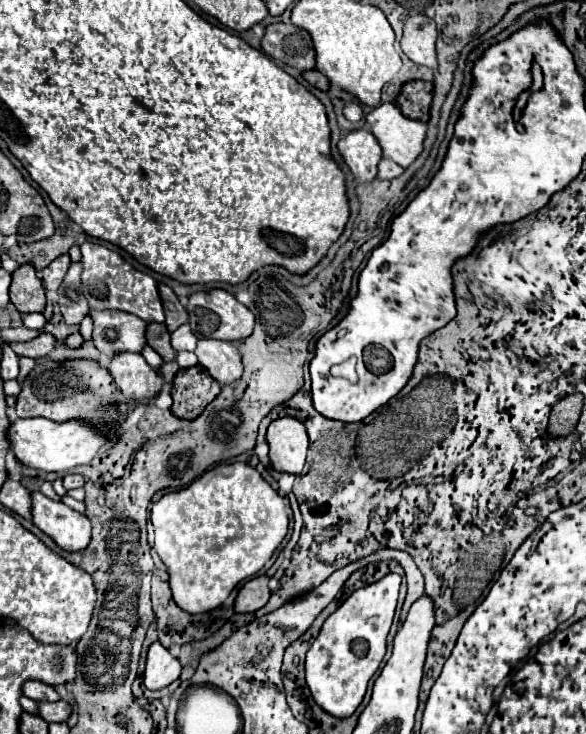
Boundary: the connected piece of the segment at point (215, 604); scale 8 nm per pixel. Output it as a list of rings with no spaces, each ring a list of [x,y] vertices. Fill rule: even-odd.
[[[243,462],[217,464],[191,486],[165,494],[153,504],[151,520],[155,526],[155,550],[167,566],[173,600],[189,614],[203,614],[219,608],[239,582],[253,578],[269,562],[289,530],[289,516],[283,498],[255,468]]]

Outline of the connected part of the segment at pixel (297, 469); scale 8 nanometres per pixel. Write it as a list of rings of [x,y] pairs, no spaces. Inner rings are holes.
[[[289,416],[273,420],[267,428],[267,444],[273,470],[301,474],[309,448],[309,436],[299,420]]]

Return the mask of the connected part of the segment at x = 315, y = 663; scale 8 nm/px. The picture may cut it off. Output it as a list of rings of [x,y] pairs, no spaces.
[[[387,574],[383,580],[355,590],[339,608],[333,612],[317,640],[307,652],[305,672],[313,700],[335,718],[349,718],[367,692],[367,684],[379,670],[381,660],[387,652],[387,634],[391,630],[401,576]]]

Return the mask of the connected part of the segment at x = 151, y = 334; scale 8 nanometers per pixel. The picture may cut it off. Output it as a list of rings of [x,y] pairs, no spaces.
[[[149,324],[147,326],[147,344],[163,358],[163,362],[171,362],[177,356],[177,352],[173,350],[169,340],[171,340],[169,332],[163,324]]]

